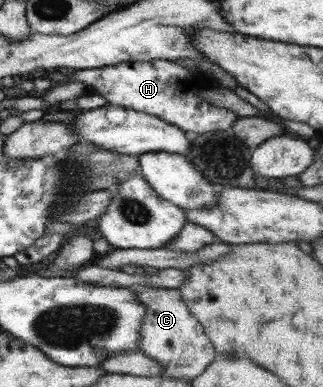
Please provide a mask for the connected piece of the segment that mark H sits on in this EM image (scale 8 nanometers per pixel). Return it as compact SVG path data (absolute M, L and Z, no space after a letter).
M120 62L113 66L79 69L74 76L75 79L71 80L83 82L87 94L100 94L114 108L128 108L162 118L187 134L229 130L238 117L233 111L211 105L195 94L209 87L219 87L217 79L208 77L203 71L187 70L186 66L181 66L178 62Z

